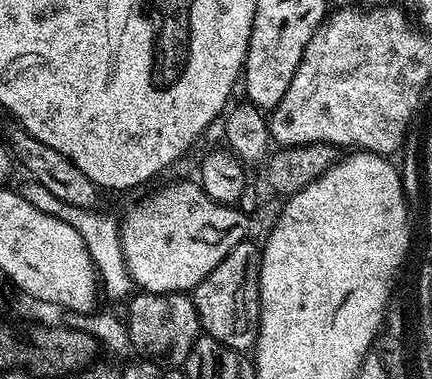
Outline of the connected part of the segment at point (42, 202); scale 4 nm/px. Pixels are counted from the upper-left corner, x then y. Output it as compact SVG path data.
M26 179L26 183L19 188L21 196L30 202L37 210L42 210L45 214L51 214L53 217L65 221L69 226L79 231L83 238L84 245L87 246L88 253L91 254L92 262L97 268L104 293L112 294L115 298L123 297L130 289L132 291L133 283L126 268L126 260L123 258L120 219L113 213L97 212L96 209L73 206L70 203L62 202L55 197L45 186L40 185L37 180Z

